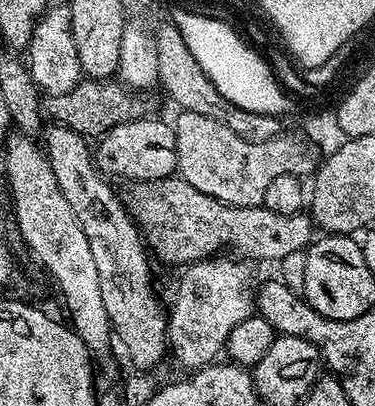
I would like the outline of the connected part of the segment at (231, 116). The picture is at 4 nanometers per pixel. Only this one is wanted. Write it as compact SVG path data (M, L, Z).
M165 23L159 29L158 35L155 35L154 42L158 55L159 86L178 105L179 110L199 113L202 117L210 117L211 120L225 124L232 132L238 133L240 137L250 140L252 143L264 143L281 134L281 120L277 116L248 112L224 98L209 81L192 53L188 51L182 35L173 24Z

